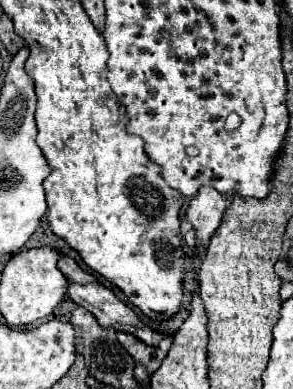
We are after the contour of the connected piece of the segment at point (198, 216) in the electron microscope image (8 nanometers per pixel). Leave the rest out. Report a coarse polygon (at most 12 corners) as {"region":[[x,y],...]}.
{"region":[[200,188],[186,220],[196,238],[208,244],[228,202],[212,188]]}

